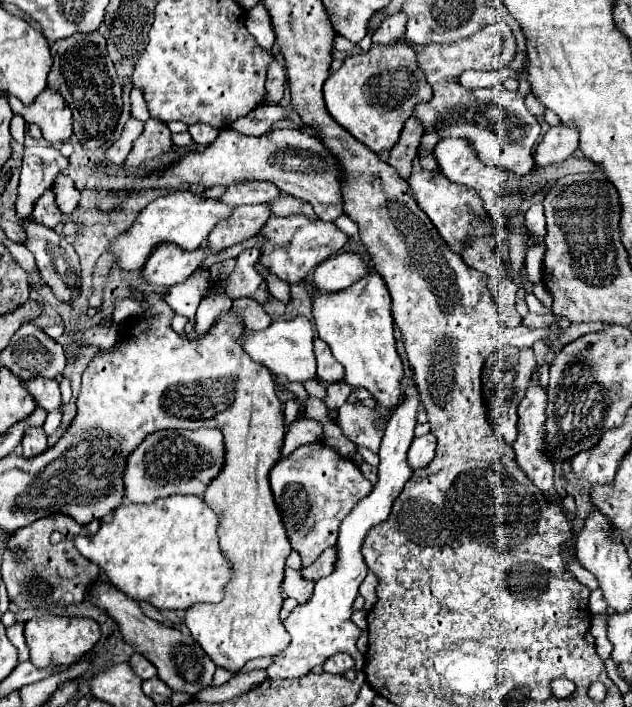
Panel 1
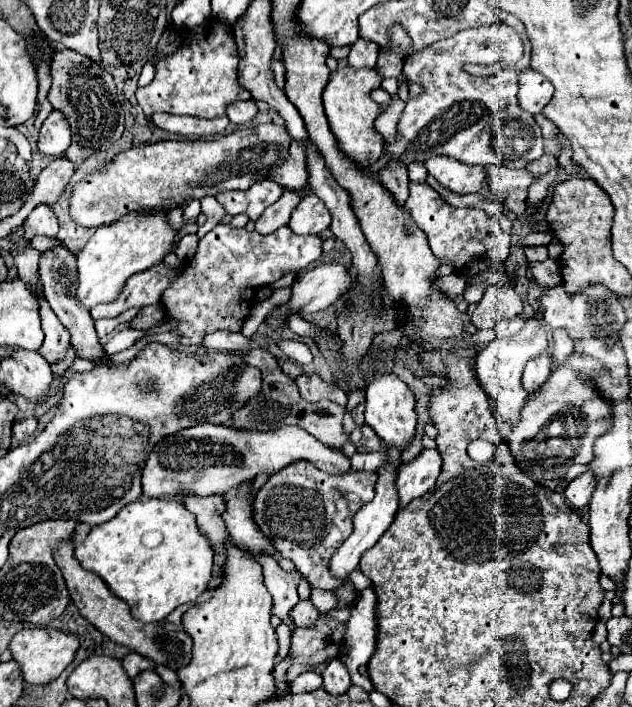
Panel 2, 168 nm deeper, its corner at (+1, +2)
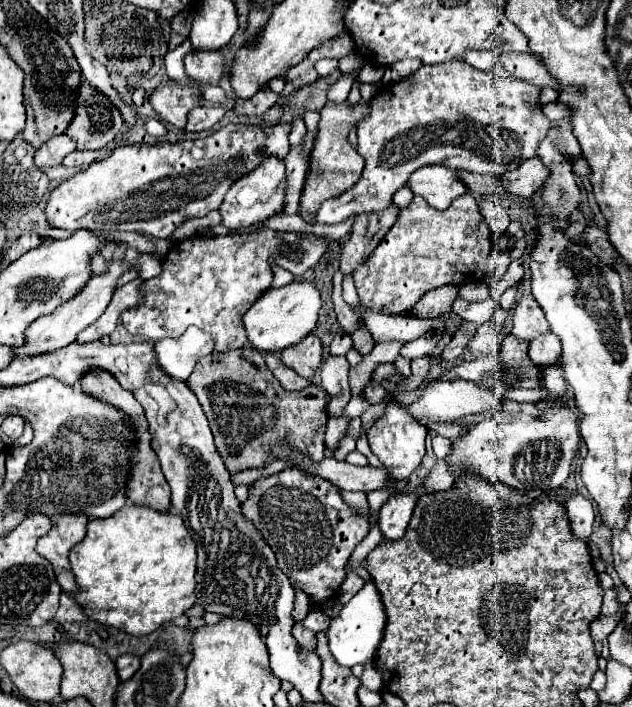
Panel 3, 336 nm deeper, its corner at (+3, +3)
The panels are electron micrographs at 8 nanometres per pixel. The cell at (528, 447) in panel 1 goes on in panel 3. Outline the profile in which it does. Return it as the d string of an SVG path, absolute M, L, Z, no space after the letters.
M546 332L530 342L530 360L534 364L548 364L556 362L562 356L562 346L560 338L554 336L552 332Z

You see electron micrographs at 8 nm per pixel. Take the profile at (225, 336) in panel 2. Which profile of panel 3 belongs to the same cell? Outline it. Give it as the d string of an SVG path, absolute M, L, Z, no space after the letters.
M192 326L180 338L158 340L154 344L154 352L154 364L158 364L166 376L186 382L198 358L212 354L212 338Z

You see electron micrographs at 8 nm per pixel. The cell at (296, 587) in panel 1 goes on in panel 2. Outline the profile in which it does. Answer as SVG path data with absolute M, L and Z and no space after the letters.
M310 599L298 601L298 605L292 609L292 619L296 625L310 625L318 617L318 609Z

